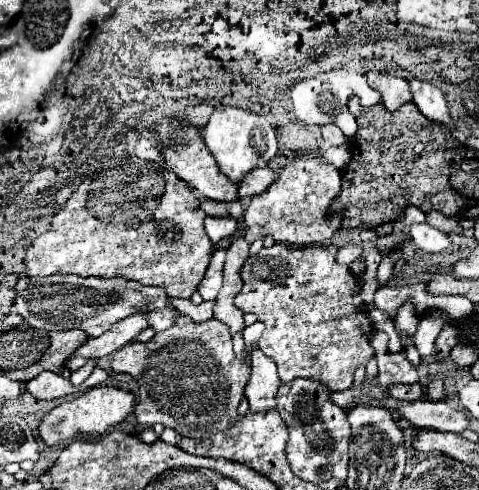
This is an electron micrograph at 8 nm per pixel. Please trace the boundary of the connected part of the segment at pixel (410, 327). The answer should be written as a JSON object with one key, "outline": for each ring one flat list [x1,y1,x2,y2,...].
{"outline":[[407,299,399,309,397,309,397,315,393,319,395,323,395,329,399,333,407,333,407,337,413,341,415,339,415,331,417,331,417,325,421,321,421,315,415,311,415,303,411,299]]}

